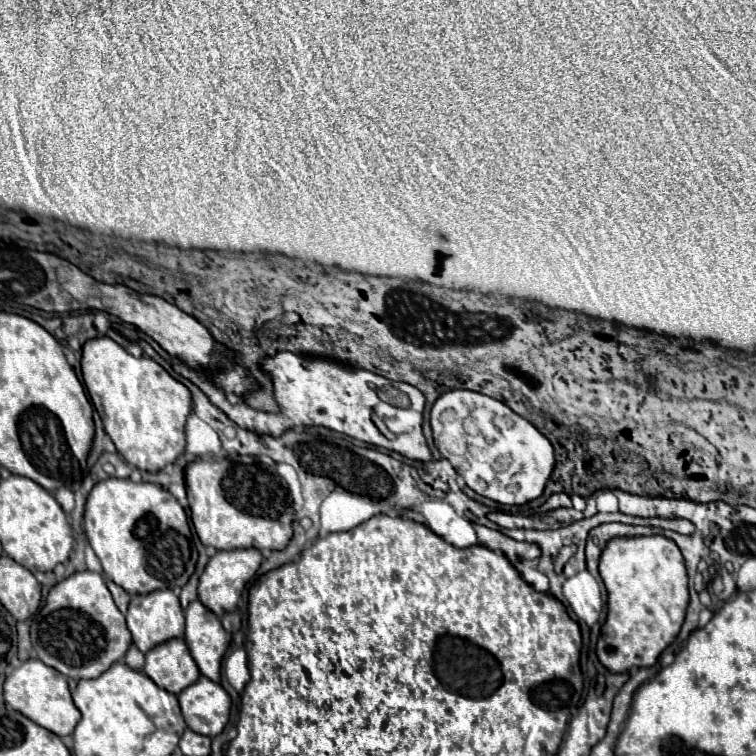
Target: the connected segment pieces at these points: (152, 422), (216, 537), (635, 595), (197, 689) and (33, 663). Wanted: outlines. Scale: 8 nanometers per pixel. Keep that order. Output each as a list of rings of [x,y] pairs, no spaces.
[[[94,338],[84,344],[82,376],[88,388],[88,394],[94,402],[94,408],[98,410],[104,422],[106,434],[112,438],[116,450],[124,456],[128,464],[144,472],[160,472],[166,464],[174,462],[184,452],[184,446],[186,446],[184,426],[186,426],[186,418],[192,412],[190,390],[182,382],[174,380],[158,362],[144,356],[134,358],[110,338]]]
[[[242,456],[240,460],[194,460],[186,466],[186,490],[188,504],[192,512],[192,524],[198,538],[204,546],[214,546],[216,550],[238,550],[238,548],[256,548],[256,550],[284,550],[294,532],[292,532],[292,498],[288,488],[282,484],[280,476],[264,466],[258,458]]]
[[[664,536],[614,538],[598,568],[608,590],[608,616],[596,644],[598,660],[612,674],[654,666],[662,650],[676,640],[688,608],[688,576],[678,546]]]
[[[200,676],[192,686],[178,694],[182,716],[190,730],[202,736],[218,736],[230,718],[230,696],[226,690]]]
[[[34,658],[28,660],[6,678],[4,700],[14,710],[18,710],[20,714],[24,714],[26,718],[36,722],[38,726],[54,732],[60,738],[70,736],[80,720],[80,712],[72,702],[66,678],[62,674],[58,674],[54,668],[46,666],[42,660],[34,660]]]

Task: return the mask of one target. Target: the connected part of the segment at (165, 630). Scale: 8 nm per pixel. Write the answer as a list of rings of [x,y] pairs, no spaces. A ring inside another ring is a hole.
[[[156,590],[154,594],[134,596],[126,612],[126,622],[128,630],[132,632],[134,644],[138,646],[140,652],[148,652],[158,644],[184,636],[184,610],[180,606],[178,596],[172,590]]]

